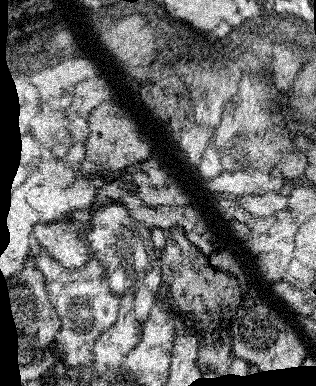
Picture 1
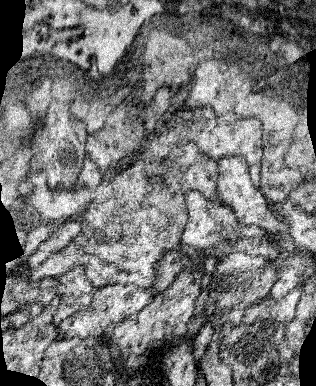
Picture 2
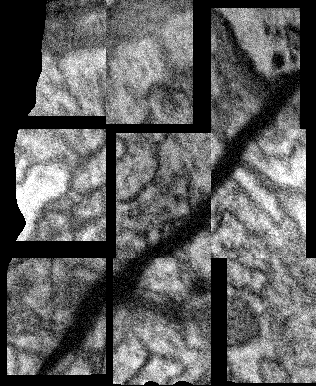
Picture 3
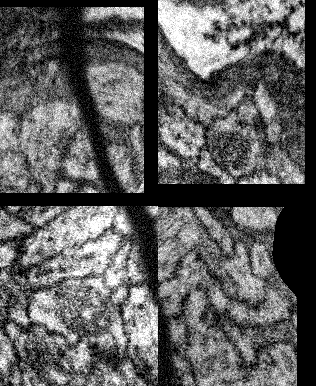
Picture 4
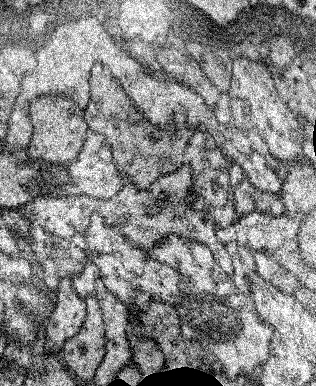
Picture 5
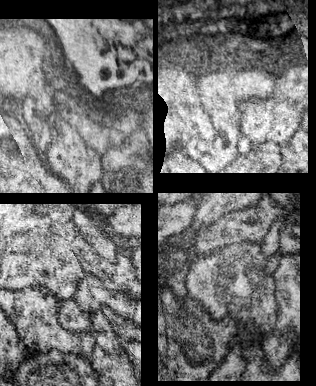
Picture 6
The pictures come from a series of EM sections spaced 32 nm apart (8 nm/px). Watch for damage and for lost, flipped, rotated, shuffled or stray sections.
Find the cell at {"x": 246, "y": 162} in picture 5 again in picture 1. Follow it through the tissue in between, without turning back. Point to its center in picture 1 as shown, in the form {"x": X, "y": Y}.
{"x": 263, "y": 204}

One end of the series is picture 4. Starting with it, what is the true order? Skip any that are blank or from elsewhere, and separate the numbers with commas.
4, 6, 3, 2, 1, 5

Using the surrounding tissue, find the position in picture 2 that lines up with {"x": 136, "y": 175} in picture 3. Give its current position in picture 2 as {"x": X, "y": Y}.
{"x": 238, "y": 199}

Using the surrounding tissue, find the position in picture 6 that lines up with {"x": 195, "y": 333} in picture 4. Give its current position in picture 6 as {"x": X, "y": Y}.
{"x": 96, "y": 344}

